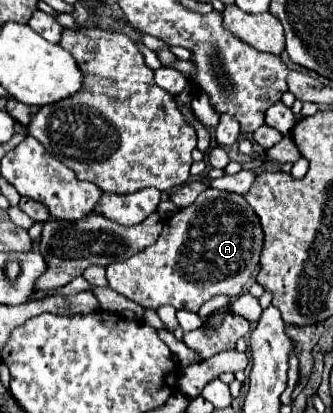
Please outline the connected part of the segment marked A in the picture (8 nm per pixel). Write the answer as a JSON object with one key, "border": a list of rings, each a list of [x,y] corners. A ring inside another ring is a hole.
{"border":[[[209,188],[193,206],[181,208],[165,220],[157,242],[125,262],[107,268],[109,288],[141,304],[157,308],[171,304],[177,310],[197,312],[203,302],[217,294],[239,296],[259,266],[263,230],[257,214],[241,194]]]}

